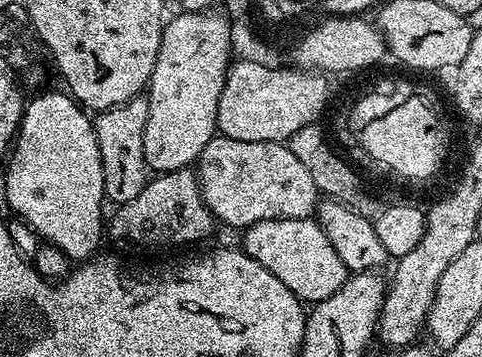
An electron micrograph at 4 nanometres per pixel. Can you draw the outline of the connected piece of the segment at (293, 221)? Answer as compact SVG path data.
M312 217L259 220L244 227L243 234L245 254L251 256L251 260L259 260L267 272L283 280L283 284L287 284L287 288L291 288L293 295L301 299L302 303L322 302L343 288L347 277L343 260L339 260L331 240L327 240L323 228Z

